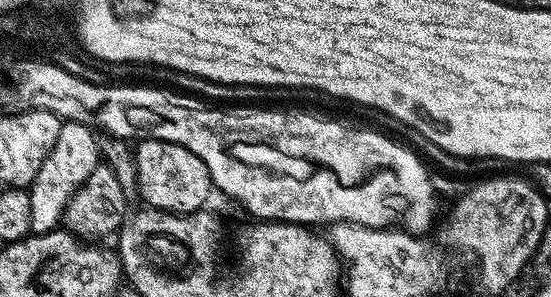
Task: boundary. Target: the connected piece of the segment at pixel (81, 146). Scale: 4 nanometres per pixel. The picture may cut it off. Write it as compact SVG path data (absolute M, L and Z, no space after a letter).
M62 122L59 137L47 153L47 161L39 167L35 181L29 186L31 197L31 232L42 235L48 231L58 230L65 214L65 207L99 164L97 135L88 123Z

